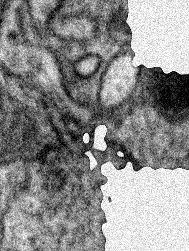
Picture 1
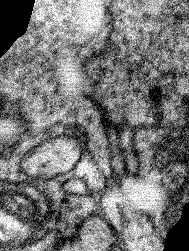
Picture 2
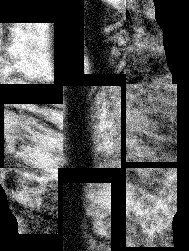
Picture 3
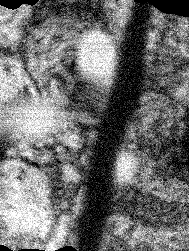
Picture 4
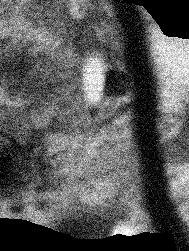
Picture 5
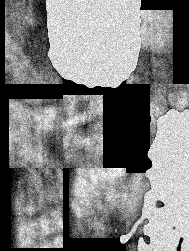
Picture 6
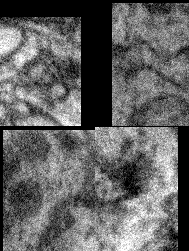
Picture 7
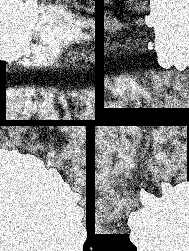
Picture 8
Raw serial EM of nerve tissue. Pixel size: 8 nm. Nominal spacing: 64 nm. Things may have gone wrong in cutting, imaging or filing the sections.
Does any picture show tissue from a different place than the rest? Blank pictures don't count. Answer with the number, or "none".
8

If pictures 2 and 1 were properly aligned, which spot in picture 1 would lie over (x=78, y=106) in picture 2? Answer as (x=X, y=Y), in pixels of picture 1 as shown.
(x=116, y=132)

